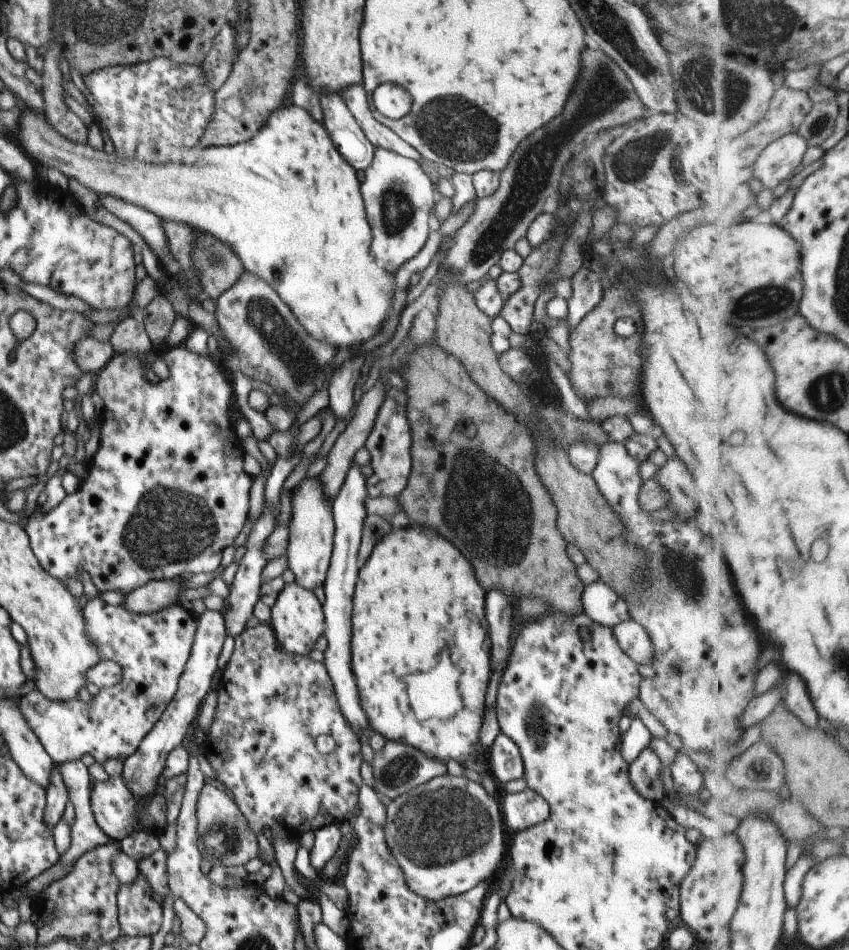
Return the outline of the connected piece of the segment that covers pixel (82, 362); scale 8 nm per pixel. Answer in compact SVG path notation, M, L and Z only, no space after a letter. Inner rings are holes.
M82 338L76 342L72 350L74 362L82 372L94 372L102 370L106 363L115 355L110 340L102 342L93 338Z

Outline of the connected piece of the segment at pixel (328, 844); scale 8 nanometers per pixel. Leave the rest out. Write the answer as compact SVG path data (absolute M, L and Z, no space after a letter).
M334 822L314 831L315 842L310 851L310 864L316 872L323 870L326 862L332 860L340 846L339 823Z

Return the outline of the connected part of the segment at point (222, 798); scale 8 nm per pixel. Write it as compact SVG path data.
M203 784L196 804L196 820L198 823L198 850L206 856L209 849L216 856L214 862L221 862L225 867L244 866L250 860L260 856L257 836L250 830L242 811L232 802L222 789L214 784Z

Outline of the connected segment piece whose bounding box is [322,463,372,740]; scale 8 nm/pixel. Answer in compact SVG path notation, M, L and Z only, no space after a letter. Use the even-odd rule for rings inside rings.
M352 463L350 470L346 473L339 493L335 497L332 497L335 533L330 568L328 568L328 576L326 576L326 582L324 582L323 586L325 602L322 604L325 616L323 635L327 639L327 648L323 652L323 665L332 679L334 690L337 693L340 712L344 714L344 718L348 720L348 724L358 734L358 740L360 740L363 732L372 731L372 728L368 726L366 712L360 706L360 694L358 694L356 678L354 678L352 666L350 666L352 662L351 612L353 610L353 592L358 580L358 572L360 572L357 554L361 545L362 529L365 518L367 517L364 502L366 502L366 498L368 497L366 479L362 475L362 470L358 464Z

